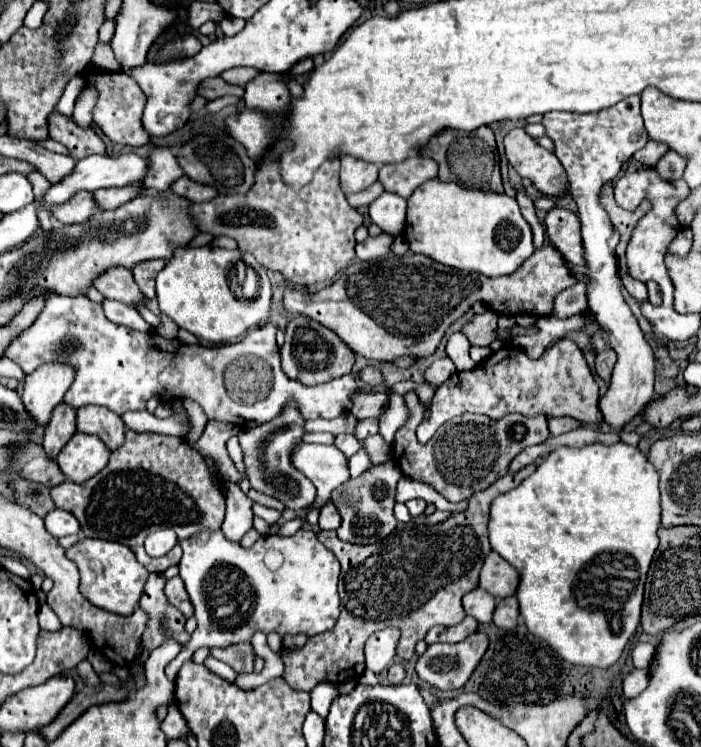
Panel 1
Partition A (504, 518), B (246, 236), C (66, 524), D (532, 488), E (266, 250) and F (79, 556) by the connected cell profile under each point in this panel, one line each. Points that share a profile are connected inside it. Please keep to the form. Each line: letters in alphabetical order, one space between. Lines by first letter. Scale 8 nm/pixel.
A D
B E
C
F

